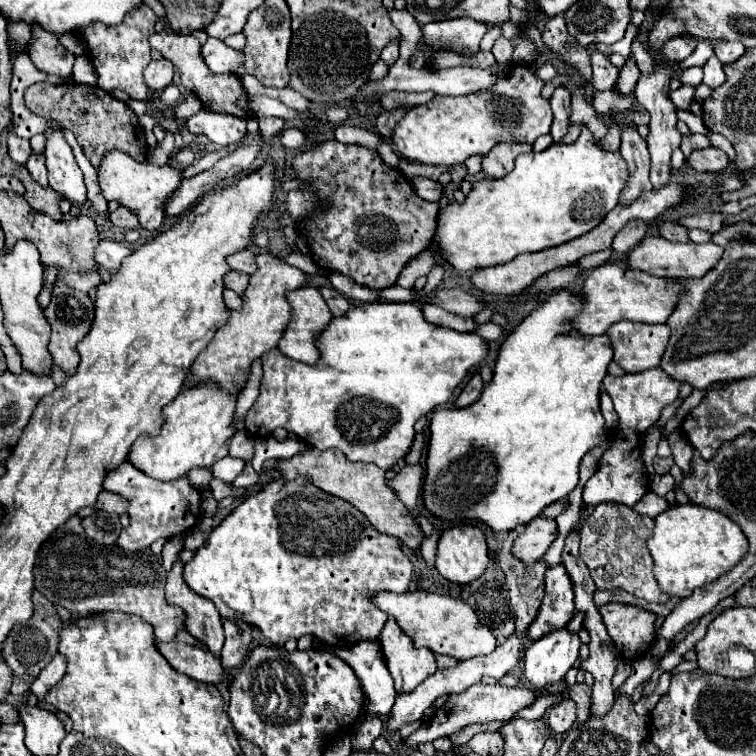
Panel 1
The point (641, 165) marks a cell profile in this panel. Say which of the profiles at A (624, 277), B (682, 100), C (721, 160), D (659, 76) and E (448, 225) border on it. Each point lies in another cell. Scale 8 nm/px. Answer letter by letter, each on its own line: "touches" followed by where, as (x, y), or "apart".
A: apart
B: apart
C: apart
D: touches (649, 163)
E: touches (627, 175)

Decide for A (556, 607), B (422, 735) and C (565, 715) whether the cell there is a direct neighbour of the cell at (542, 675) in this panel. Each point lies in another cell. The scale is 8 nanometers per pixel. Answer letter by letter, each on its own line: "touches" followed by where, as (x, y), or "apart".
A: touches (549, 633)
B: touches (548, 685)
C: apart

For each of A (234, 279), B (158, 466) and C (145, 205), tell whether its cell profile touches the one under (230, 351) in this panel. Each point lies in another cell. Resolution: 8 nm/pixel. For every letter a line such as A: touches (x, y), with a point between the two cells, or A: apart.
A: touches (247, 286)
B: touches (208, 381)
C: apart

